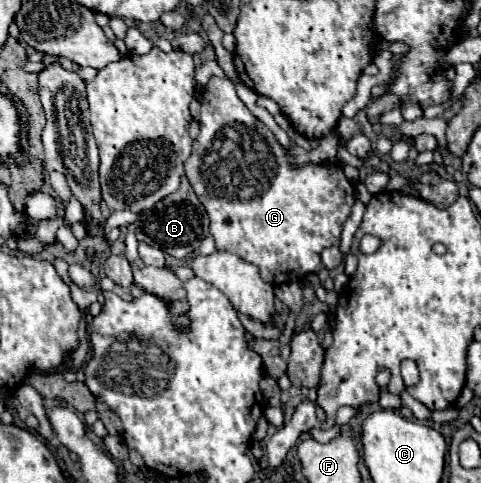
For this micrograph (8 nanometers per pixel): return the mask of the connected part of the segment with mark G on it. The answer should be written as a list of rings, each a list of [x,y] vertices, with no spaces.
[[[212,76],[200,110],[200,136],[194,140],[194,152],[184,162],[186,176],[196,190],[210,218],[210,234],[218,250],[236,254],[240,260],[260,268],[260,276],[272,284],[300,282],[308,274],[318,274],[324,266],[320,252],[340,244],[342,226],[350,216],[356,190],[338,164],[304,164],[292,166],[286,148],[282,148],[272,130],[260,122],[246,104],[236,96],[234,82]]]

